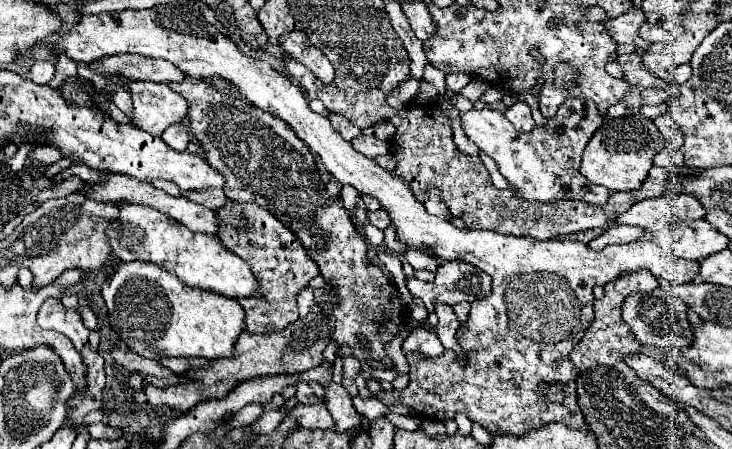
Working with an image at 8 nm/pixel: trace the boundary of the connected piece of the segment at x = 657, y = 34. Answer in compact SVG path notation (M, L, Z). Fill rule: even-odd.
M644 22L644 24L640 26L640 36L642 36L644 40L652 42L652 44L656 44L656 42L666 42L666 40L668 40L668 32L666 32L664 28L652 24L652 22Z

